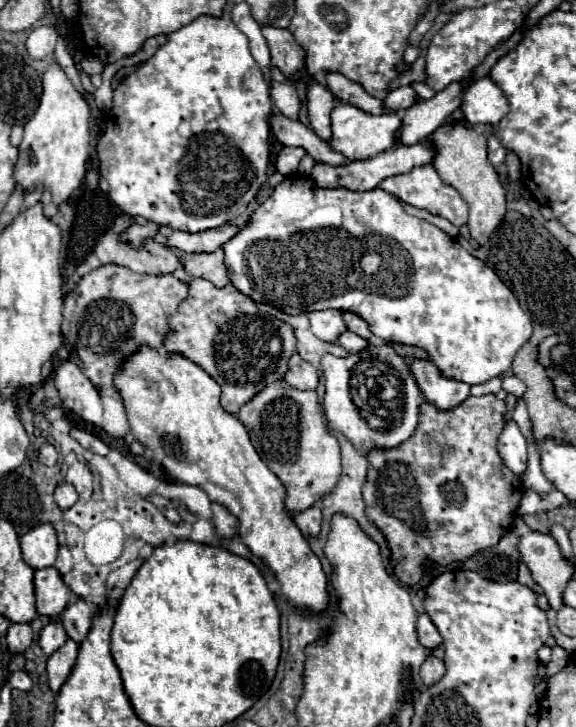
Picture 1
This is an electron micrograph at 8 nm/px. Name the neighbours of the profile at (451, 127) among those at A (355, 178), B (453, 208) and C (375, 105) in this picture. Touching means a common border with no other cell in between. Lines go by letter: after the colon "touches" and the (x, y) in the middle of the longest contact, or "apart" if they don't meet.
A: touches (433, 147)
B: touches (455, 188)
C: apart

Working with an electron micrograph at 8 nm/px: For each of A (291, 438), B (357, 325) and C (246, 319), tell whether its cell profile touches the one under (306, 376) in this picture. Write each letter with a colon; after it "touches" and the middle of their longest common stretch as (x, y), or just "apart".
A: touches (298, 388)
B: apart
C: touches (288, 365)

